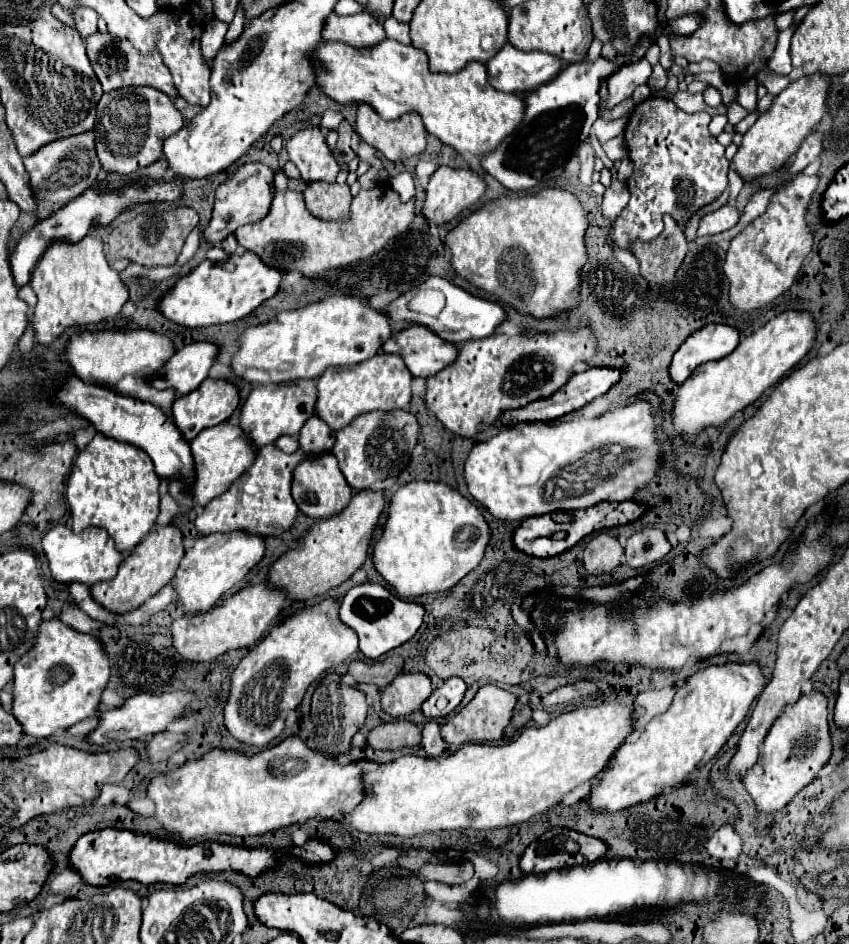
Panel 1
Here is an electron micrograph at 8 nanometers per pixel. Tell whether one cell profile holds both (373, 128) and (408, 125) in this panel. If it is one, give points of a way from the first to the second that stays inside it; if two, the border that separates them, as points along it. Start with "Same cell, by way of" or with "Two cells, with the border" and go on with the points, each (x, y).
Same cell, by way of (391, 133)

